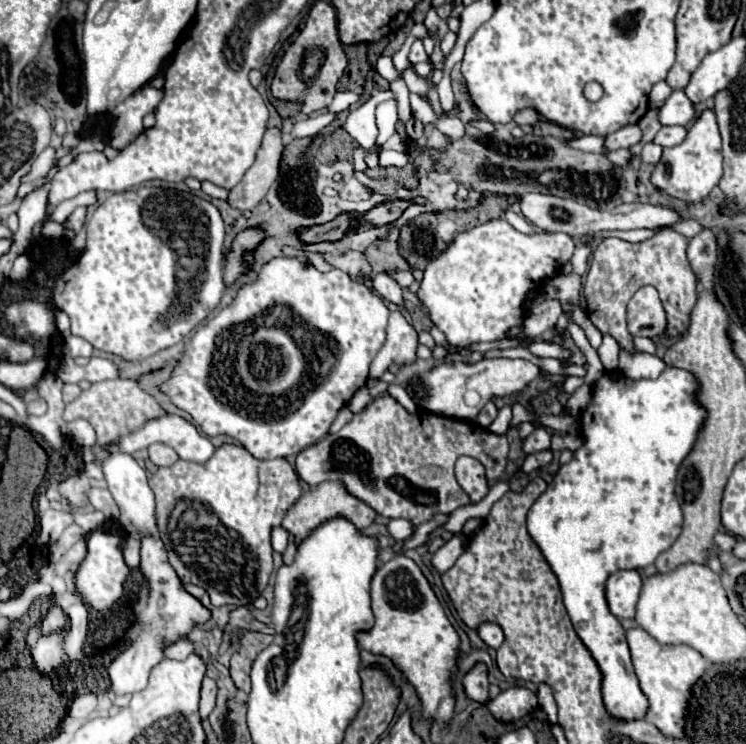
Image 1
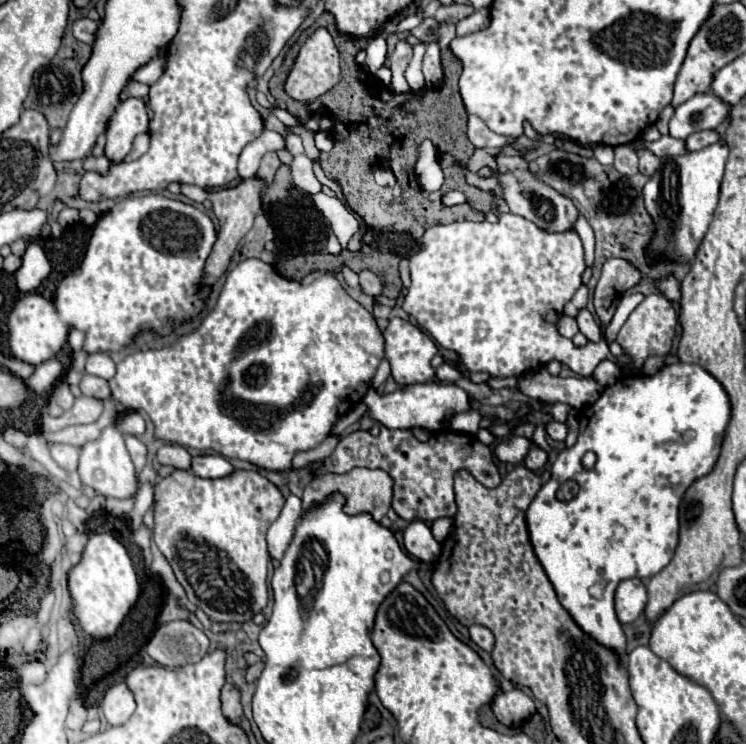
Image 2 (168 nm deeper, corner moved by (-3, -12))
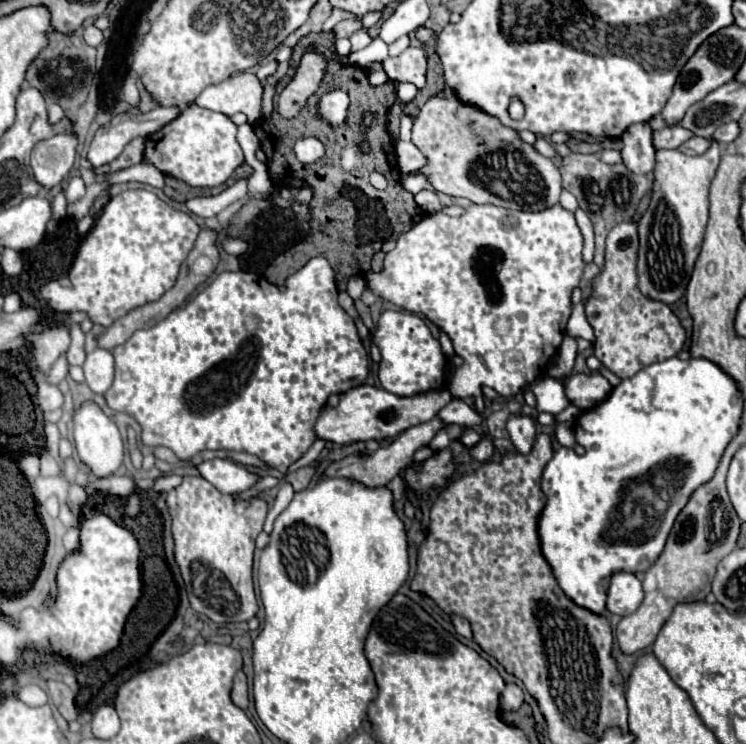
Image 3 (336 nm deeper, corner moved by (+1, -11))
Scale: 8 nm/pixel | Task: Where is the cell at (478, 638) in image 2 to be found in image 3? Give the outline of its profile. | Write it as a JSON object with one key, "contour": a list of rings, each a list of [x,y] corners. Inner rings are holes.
{"contour":[[[452,615],[452,623],[456,627],[456,633],[460,633],[462,637],[466,639],[472,639],[472,629],[470,629],[470,623],[464,619],[464,617],[458,617],[458,615]]]}

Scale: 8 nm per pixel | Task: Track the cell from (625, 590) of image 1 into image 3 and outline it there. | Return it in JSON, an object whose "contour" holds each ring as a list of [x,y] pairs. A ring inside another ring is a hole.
{"contour":[[[614,573],[608,587],[606,607],[614,615],[634,613],[644,599],[642,583],[634,573]]]}

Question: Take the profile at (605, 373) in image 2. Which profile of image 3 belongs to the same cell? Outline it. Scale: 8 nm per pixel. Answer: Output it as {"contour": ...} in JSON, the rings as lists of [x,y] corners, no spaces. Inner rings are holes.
{"contour":[[[714,141],[704,155],[688,157],[680,151],[656,149],[656,169],[652,197],[646,213],[638,221],[638,287],[656,301],[678,301],[690,279],[694,261],[700,253],[708,221],[708,189],[720,163],[720,145]]]}

